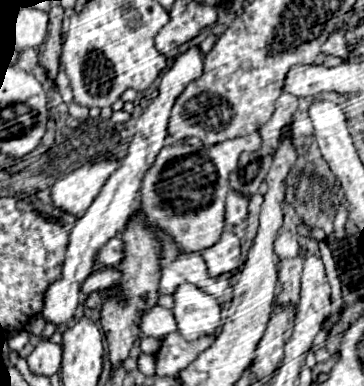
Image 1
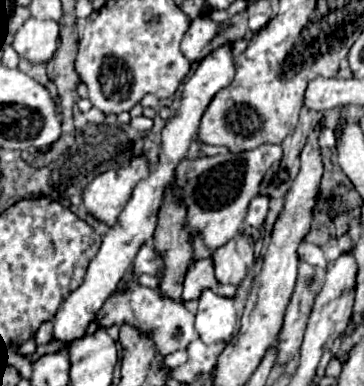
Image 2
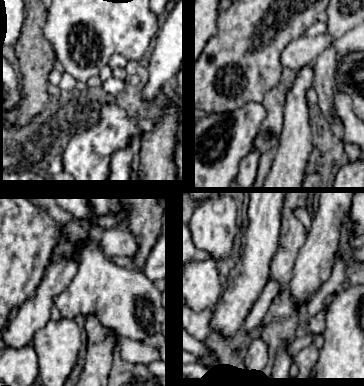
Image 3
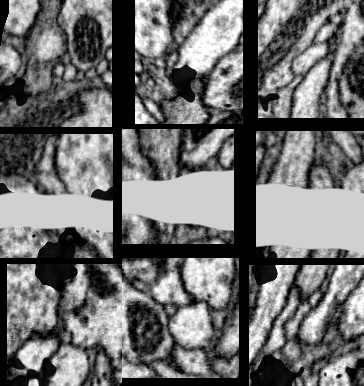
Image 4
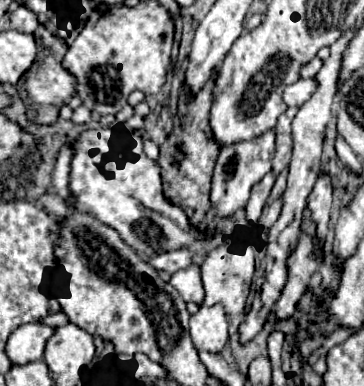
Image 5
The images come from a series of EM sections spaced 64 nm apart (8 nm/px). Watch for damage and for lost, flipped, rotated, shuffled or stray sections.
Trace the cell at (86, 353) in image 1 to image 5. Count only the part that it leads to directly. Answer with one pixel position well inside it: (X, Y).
(73, 349)

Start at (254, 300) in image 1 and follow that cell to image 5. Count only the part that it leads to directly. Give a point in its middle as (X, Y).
(310, 126)

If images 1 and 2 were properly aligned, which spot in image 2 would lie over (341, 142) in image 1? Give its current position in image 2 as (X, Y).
(358, 157)

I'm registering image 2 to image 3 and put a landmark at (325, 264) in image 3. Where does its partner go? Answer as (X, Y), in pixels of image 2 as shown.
(343, 310)

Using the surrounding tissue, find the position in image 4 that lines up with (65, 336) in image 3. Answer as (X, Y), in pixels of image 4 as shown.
(78, 363)

